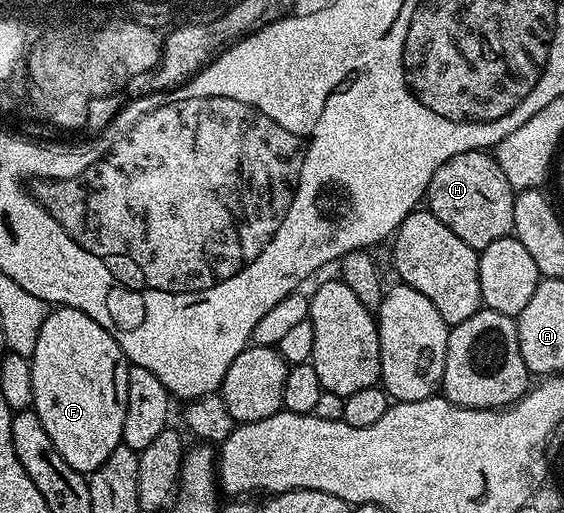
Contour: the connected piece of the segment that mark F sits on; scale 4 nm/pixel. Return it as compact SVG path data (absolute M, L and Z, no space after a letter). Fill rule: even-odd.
M70 306L53 308L46 313L43 328L39 332L35 344L35 352L31 355L31 384L33 385L31 408L37 413L39 420L43 420L43 429L47 431L47 436L51 436L51 444L55 444L55 448L59 448L59 456L63 456L63 460L67 460L67 464L71 464L71 468L75 468L80 474L88 476L94 470L98 470L107 460L107 456L111 456L111 452L115 452L115 448L122 445L123 416L127 416L127 380L129 379L130 365L129 359L119 348L119 344L115 344L112 336L103 328L99 328L99 324L95 324L95 320L91 320L91 316Z

